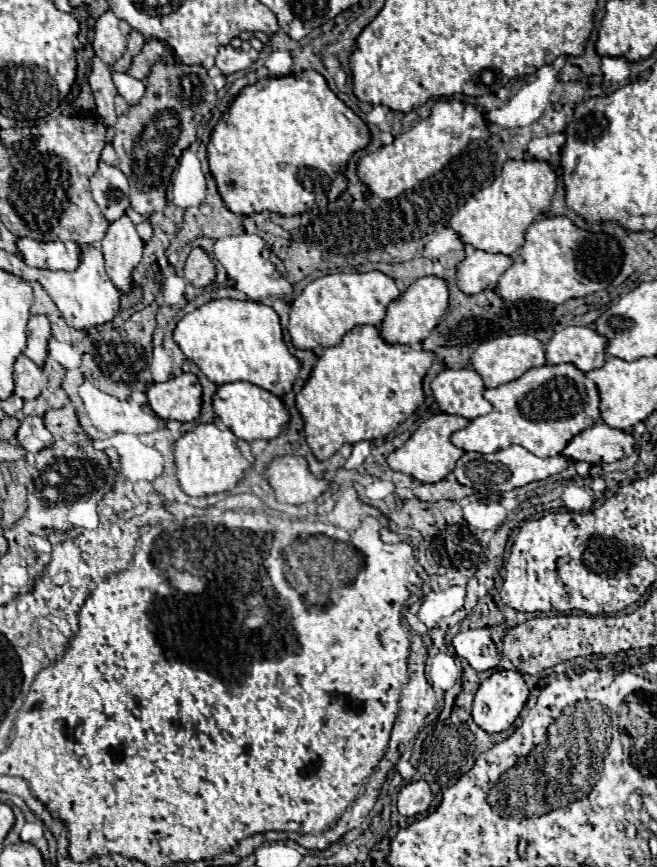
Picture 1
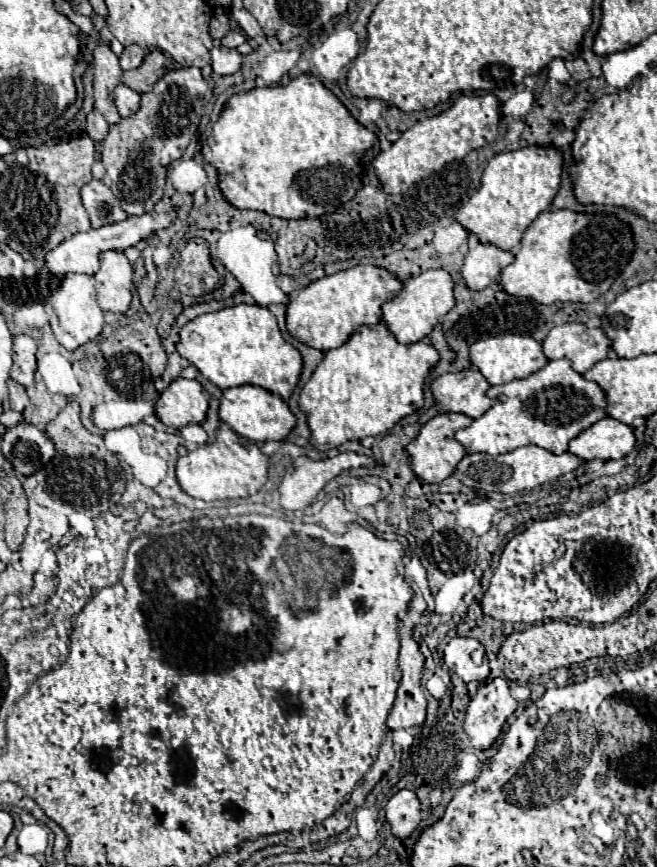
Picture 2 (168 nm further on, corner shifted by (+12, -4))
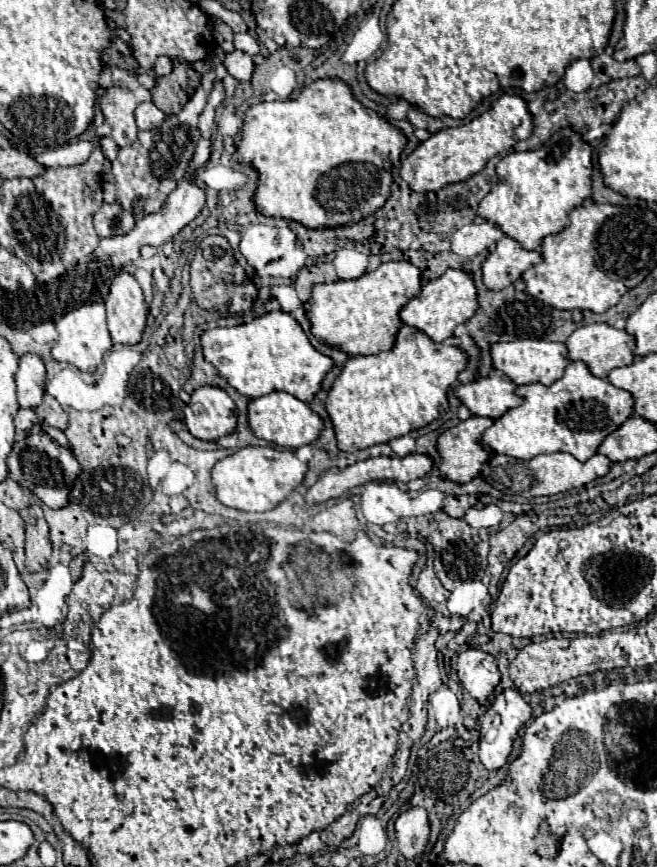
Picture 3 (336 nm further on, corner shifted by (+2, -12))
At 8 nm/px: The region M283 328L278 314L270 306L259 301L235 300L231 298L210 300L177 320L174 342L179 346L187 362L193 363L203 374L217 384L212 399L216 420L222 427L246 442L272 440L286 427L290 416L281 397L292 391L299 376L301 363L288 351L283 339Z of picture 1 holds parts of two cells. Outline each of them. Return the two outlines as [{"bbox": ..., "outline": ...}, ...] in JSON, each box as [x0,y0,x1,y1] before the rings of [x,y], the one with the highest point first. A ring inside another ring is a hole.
[{"bbox":[174,298,301,397],"outline":[[[231,298],[210,300],[177,320],[174,342],[187,362],[193,363],[217,384],[250,382],[282,397],[292,391],[301,363],[288,351],[278,314],[259,301]]]},{"bbox":[212,382,290,442],"outline":[[[230,382],[216,387],[216,393],[212,399],[212,408],[216,420],[222,427],[228,428],[233,434],[246,442],[254,440],[272,440],[280,435],[286,427],[290,416],[284,406],[281,397],[250,384],[250,382]]]}]

